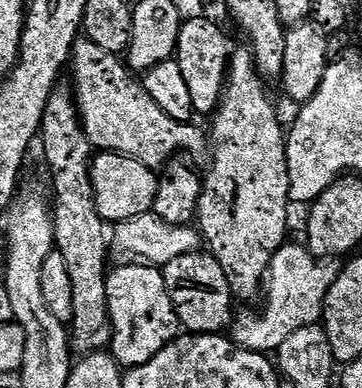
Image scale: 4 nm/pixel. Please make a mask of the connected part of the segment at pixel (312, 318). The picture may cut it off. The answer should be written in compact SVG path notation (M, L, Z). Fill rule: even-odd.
M287 243L281 245L276 251L276 255L270 264L270 270L266 272L266 280L264 282L264 300L261 302L262 310L258 314L242 313L233 318L232 321L232 340L235 345L239 345L242 349L247 349L253 353L273 354L280 347L280 343L284 343L284 339L288 339L296 331L300 331L300 327L308 327L309 325L319 324L322 320L322 308L324 307L324 299L328 295L328 291L332 287L332 283L336 283L340 265L337 260L318 260L309 252L305 244L293 245Z

